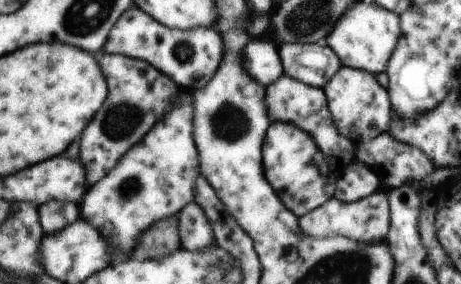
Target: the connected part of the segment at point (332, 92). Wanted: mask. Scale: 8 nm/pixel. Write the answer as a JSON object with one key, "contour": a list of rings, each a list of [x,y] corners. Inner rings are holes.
{"contour":[[[342,66],[326,83],[323,91],[338,132],[353,146],[360,142],[368,142],[378,134],[390,130],[392,108],[390,108],[388,91],[370,72]]]}

